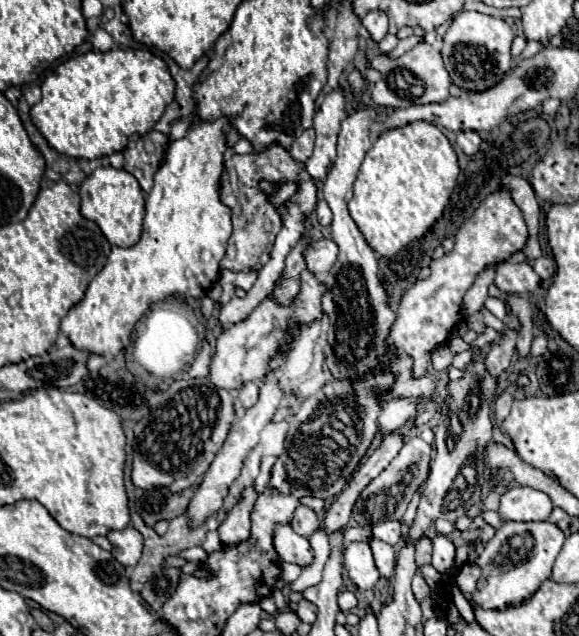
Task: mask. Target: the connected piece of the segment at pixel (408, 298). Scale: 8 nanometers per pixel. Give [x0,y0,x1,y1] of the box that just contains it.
[389,189,527,377]

